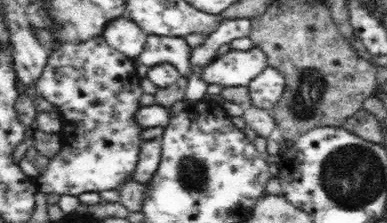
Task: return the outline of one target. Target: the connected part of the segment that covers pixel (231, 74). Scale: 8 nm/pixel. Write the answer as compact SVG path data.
M254 46L254 49L246 51L231 49L199 72L207 85L244 87L267 67L267 55Z

